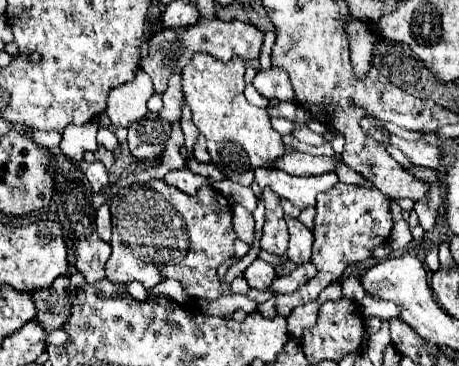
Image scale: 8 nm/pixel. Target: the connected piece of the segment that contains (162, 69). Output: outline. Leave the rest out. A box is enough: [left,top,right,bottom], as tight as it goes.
[143,18,265,94]

